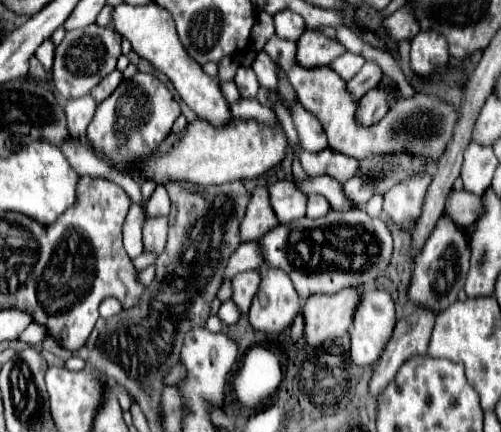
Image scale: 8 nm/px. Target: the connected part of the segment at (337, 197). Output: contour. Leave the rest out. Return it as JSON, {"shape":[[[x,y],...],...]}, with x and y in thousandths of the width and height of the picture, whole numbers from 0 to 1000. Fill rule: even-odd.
{"shape":[[[655,405],[647,410],[619,410],[615,419],[591,419],[591,428],[599,428],[611,447],[639,447],[647,456],[659,461],[663,479],[671,488],[691,488],[703,484],[703,470],[695,470],[695,461],[687,461],[687,438],[679,424],[671,424],[667,414],[655,414]]]}

